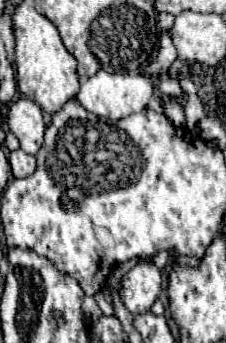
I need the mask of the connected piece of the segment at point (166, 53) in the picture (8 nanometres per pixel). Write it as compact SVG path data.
M161 33L159 55L157 55L157 59L147 67L147 73L149 73L149 75L153 75L153 73L157 73L157 75L159 75L159 73L165 73L175 59L177 59L177 49L175 49L175 45L171 43L171 37L169 37L167 33Z

